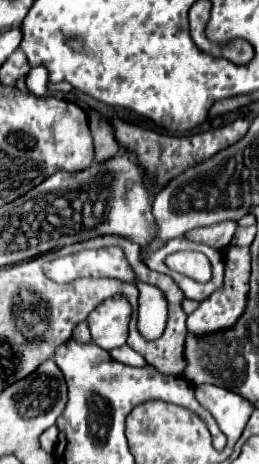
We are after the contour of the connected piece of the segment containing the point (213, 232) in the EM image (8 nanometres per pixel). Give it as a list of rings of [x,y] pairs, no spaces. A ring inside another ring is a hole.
[[[223,222],[223,224],[217,224],[217,226],[191,230],[185,236],[189,236],[191,240],[201,240],[205,244],[213,244],[215,248],[227,248],[235,230],[237,230],[235,222]]]

